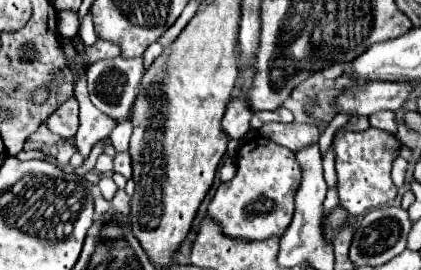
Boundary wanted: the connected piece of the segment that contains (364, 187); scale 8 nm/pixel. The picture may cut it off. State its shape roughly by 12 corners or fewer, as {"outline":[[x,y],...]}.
{"outline":[[383,129],[333,137],[339,205],[351,217],[397,195],[401,139]]}

